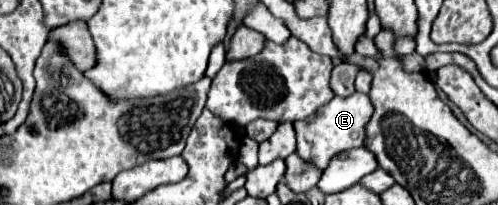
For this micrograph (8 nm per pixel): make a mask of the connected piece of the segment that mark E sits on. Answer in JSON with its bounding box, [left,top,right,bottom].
[293,93,371,169]

